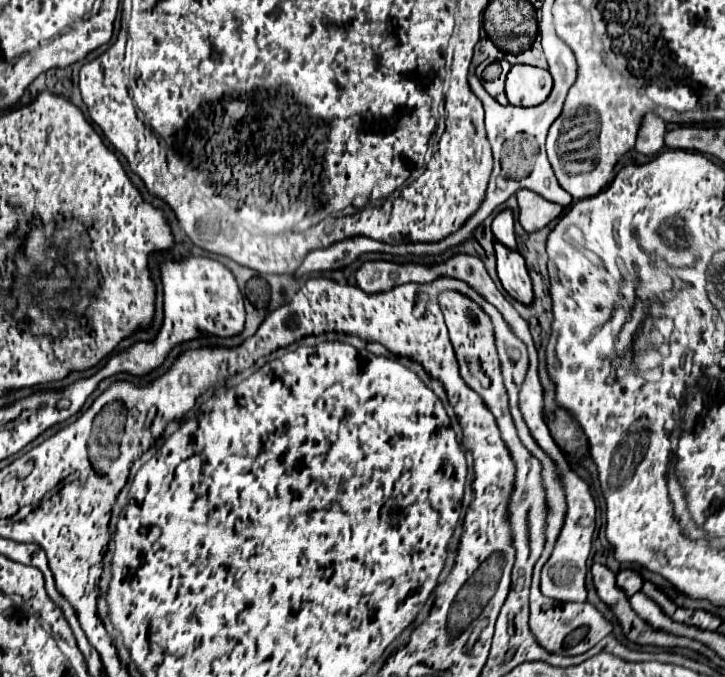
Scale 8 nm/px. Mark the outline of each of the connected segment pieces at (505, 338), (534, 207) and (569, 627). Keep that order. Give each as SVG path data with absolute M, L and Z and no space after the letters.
M503 316L495 318L495 340L497 340L497 348L501 354L501 368L503 368L503 380L505 380L505 388L507 394L513 396L509 398L509 406L511 406L511 414L515 418L515 426L519 430L519 436L523 438L527 448L533 448L533 454L543 462L545 456L541 456L541 448L535 442L535 438L531 438L531 432L521 416L519 410L519 390L523 386L523 380L527 376L529 370L529 356L527 356L527 346L513 334L513 330L509 328L509 324L503 320Z
M519 190L517 202L519 202L519 222L525 228L525 232L537 232L545 228L563 212L563 206L549 202L531 190Z
M563 602L563 606L579 606L579 610L569 610L569 614L567 610L547 610L547 606L539 606L539 610L531 610L531 620L529 620L531 632L535 634L537 642L549 652L565 654L565 656L583 654L613 630L611 622L589 602L583 604Z

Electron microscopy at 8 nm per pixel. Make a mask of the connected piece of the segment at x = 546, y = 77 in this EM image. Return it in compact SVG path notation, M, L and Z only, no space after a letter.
M513 64L507 74L505 94L511 104L537 106L549 96L551 88L553 78L549 70L529 64Z

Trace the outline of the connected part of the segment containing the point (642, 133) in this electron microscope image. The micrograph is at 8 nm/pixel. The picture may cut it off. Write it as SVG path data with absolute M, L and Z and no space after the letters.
M647 114L647 118L643 120L643 126L639 130L639 140L637 140L635 150L641 154L647 154L647 156L655 156L665 146L663 138L665 138L665 122L659 116Z

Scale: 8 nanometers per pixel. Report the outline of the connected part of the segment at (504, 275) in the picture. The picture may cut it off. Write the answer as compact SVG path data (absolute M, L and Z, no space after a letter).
M495 240L495 254L497 254L497 274L499 274L503 288L515 300L523 304L531 304L533 288L531 288L531 278L527 274L523 256L517 250L509 250L497 240Z

